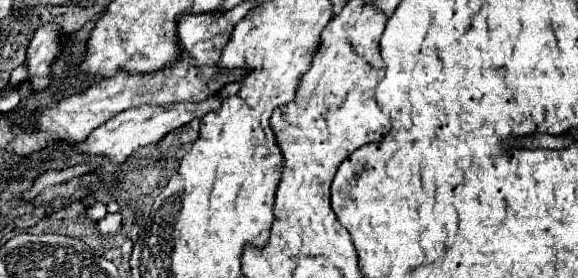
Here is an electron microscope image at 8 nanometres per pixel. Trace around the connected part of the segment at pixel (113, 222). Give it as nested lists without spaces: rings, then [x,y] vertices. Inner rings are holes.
[[[120,211],[118,213],[108,213],[104,219],[96,221],[96,229],[100,231],[100,235],[110,235],[110,233],[116,233],[120,229],[120,223],[122,223],[123,216]]]

